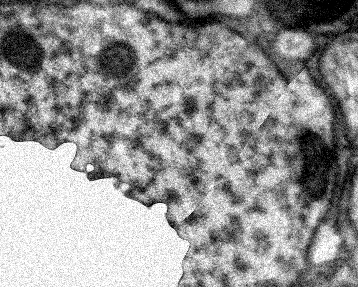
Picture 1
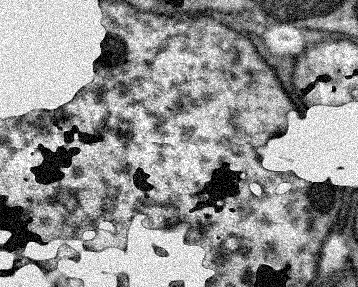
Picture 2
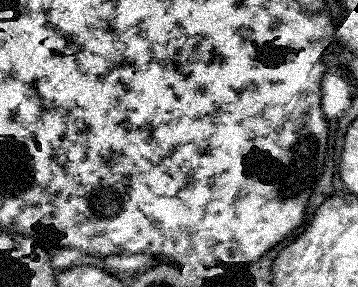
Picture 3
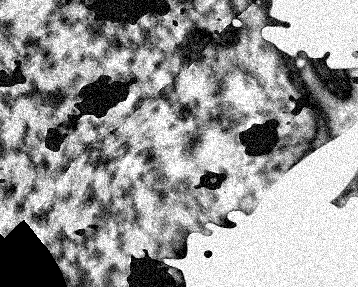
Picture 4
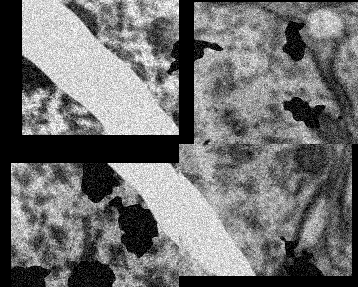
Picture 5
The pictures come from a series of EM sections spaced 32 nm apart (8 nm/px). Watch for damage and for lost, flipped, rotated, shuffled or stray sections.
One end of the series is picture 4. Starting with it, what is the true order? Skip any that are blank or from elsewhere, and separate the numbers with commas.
4, 5, 2, 3, 1

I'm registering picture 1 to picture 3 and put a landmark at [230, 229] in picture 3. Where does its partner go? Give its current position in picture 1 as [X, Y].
[250, 102]

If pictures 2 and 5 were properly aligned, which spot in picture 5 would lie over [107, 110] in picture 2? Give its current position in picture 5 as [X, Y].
[167, 91]

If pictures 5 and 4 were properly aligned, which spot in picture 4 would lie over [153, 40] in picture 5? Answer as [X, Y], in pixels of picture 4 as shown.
[189, 38]

